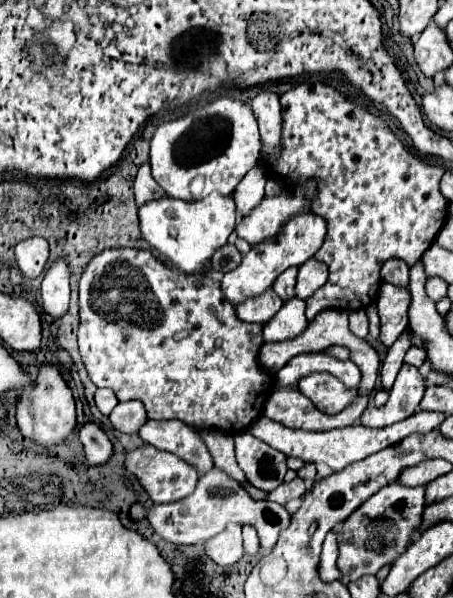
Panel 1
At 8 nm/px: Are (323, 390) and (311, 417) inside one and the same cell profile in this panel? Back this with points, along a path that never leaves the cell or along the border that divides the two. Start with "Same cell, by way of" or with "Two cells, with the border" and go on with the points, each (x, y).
Two cells, with the border (297, 387), (301, 393), (308, 396), (308, 399), (318, 408), (318, 411), (326, 415), (341, 413), (349, 404), (353, 403), (353, 400), (359, 394)

